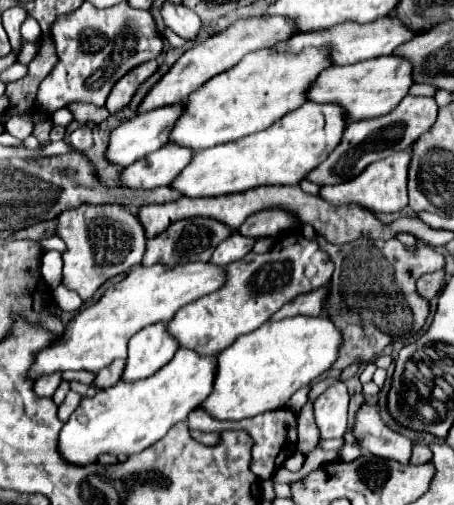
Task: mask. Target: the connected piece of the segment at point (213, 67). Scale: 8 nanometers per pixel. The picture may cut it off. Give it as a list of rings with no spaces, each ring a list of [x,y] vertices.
[[[255,16],[255,18],[249,18],[249,20],[237,20],[227,30],[223,30],[219,34],[213,34],[211,38],[203,40],[195,48],[187,50],[175,62],[175,66],[151,88],[151,92],[141,102],[139,112],[147,112],[147,110],[155,110],[159,106],[183,102],[193,90],[203,86],[215,74],[221,74],[221,72],[233,68],[245,54],[261,50],[261,48],[275,46],[275,44],[291,38],[295,34],[295,28],[297,28],[295,22],[291,22],[291,18],[285,18],[285,16]]]

